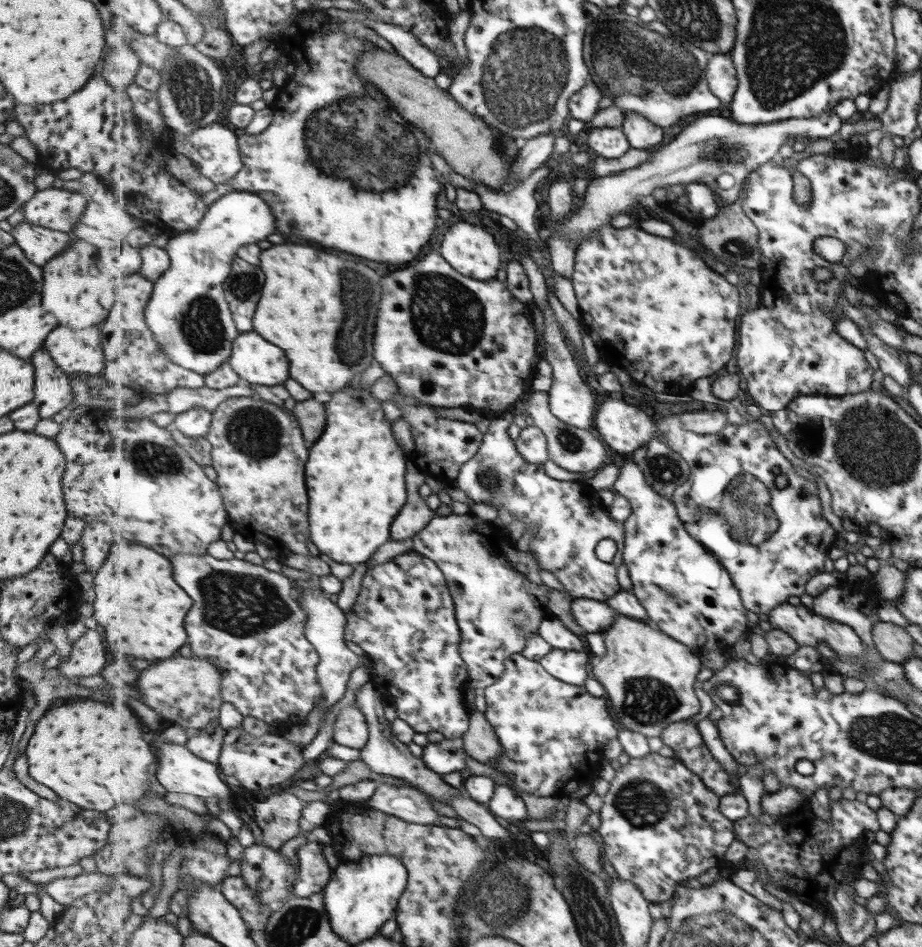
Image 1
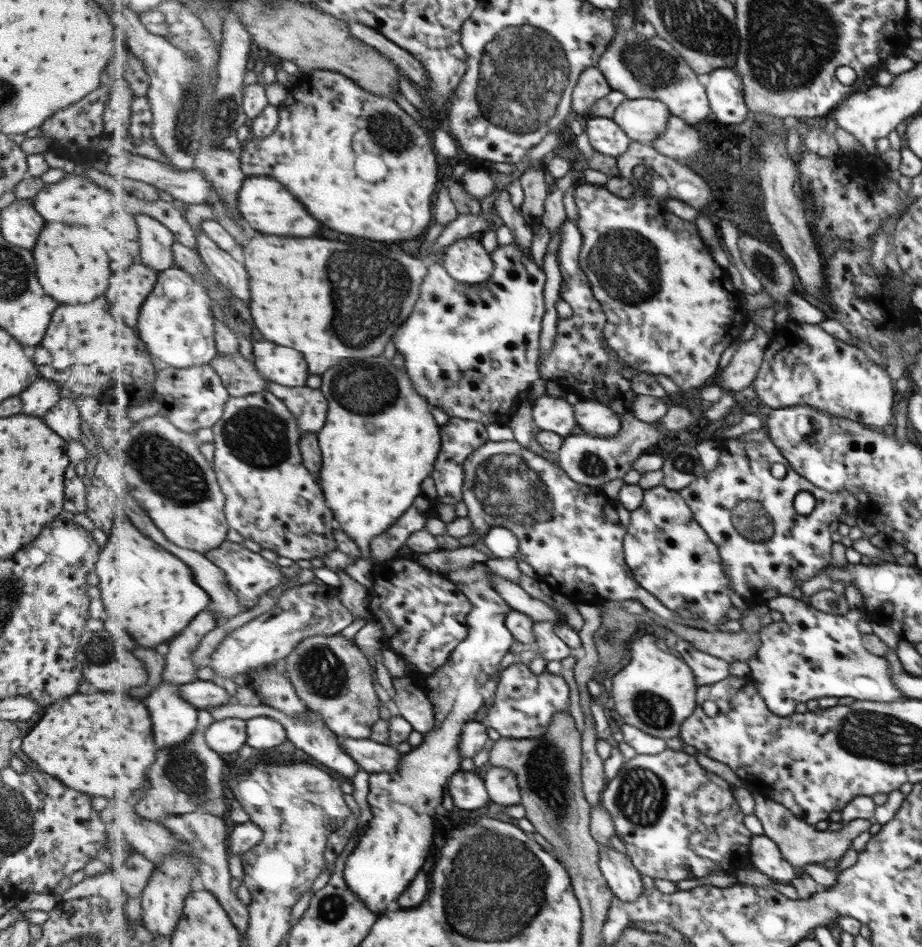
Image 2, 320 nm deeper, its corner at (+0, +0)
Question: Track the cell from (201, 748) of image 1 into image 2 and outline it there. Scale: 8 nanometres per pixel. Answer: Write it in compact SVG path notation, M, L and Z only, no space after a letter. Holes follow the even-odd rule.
M240 718L216 720L206 729L206 741L219 754L239 752L247 739L247 721Z

